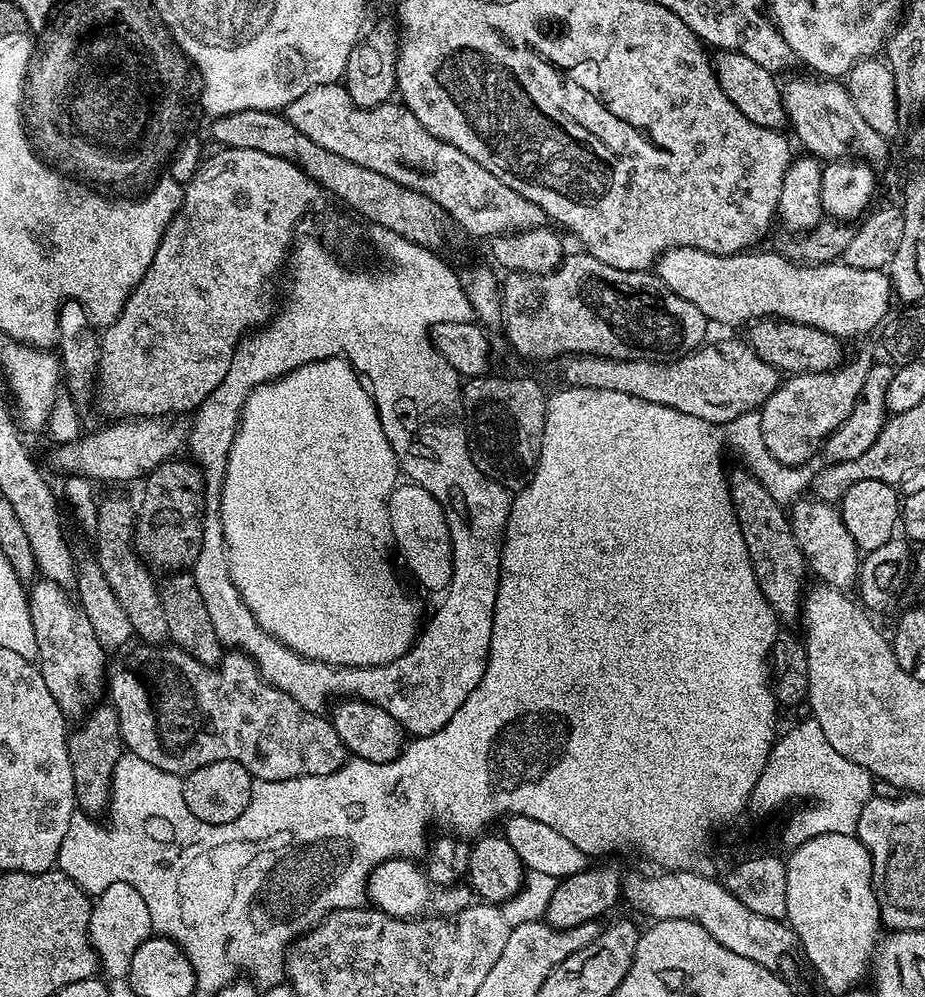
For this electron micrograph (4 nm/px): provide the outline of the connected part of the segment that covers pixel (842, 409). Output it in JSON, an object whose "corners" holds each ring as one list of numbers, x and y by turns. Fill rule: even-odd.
{"corners":[[852,360,835,368,832,372,797,372,789,375,766,398,759,409,762,440,774,458,783,464,806,464,812,455,821,451,828,436,854,410,854,402,862,390,862,382,866,382,869,361]]}

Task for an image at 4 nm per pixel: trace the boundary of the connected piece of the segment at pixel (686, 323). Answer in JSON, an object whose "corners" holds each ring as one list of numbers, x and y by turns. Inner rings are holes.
{"corners":[[580,250,577,256,565,255,564,261,552,272,546,274,509,271,505,276,508,277,505,280,503,277,502,283,499,285,504,336,508,339,509,346,518,355,526,356,530,360,544,360,547,356,563,358,573,354,578,356,605,356,611,360,642,360,645,358,687,356,688,353,696,351,705,343,706,337,704,335,707,334,708,328,710,328,710,322,704,317,702,310,698,310,698,306,694,306,694,302,686,302,686,298,678,298,678,294,674,294,674,290,670,290,670,286,666,286,666,282,662,282,651,271,631,272,630,270,618,270,614,266,606,266,606,262,602,262,598,258,589,256,587,251,584,250]]}

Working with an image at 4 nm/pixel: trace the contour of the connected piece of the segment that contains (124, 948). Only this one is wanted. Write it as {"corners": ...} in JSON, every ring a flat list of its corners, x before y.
{"corners":[[114,882,95,897,90,914,90,942,96,952,98,968,109,981,123,980,130,970,134,950,153,935,146,898,126,882]]}

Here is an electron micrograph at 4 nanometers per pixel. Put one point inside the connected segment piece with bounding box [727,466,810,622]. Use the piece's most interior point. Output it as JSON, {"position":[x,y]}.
{"position":[779,565]}

